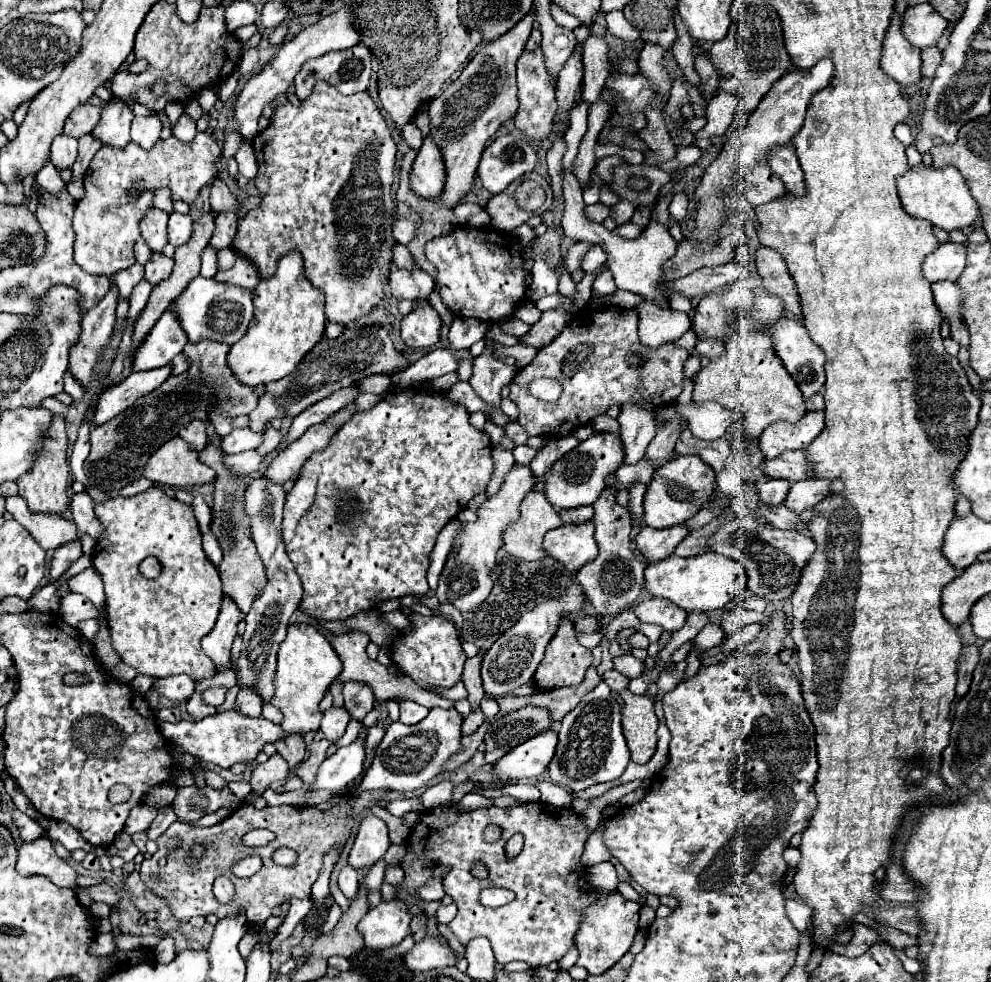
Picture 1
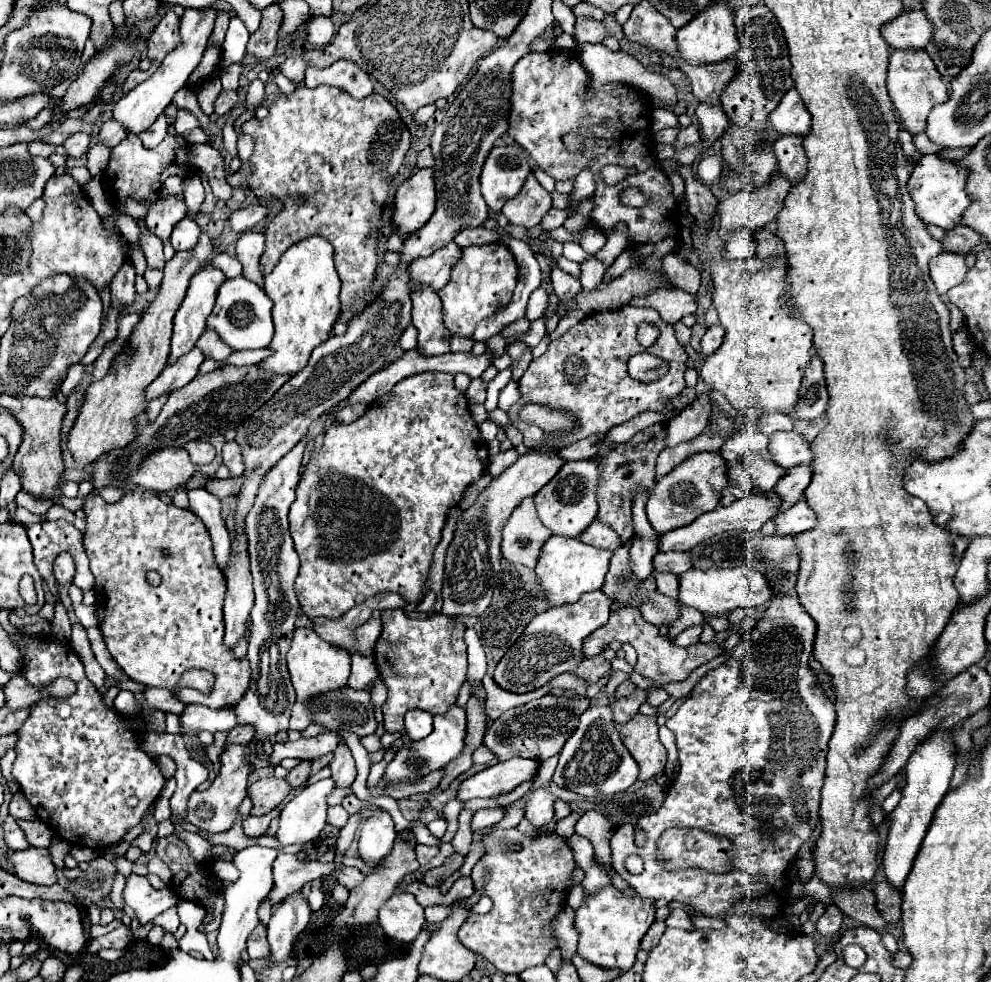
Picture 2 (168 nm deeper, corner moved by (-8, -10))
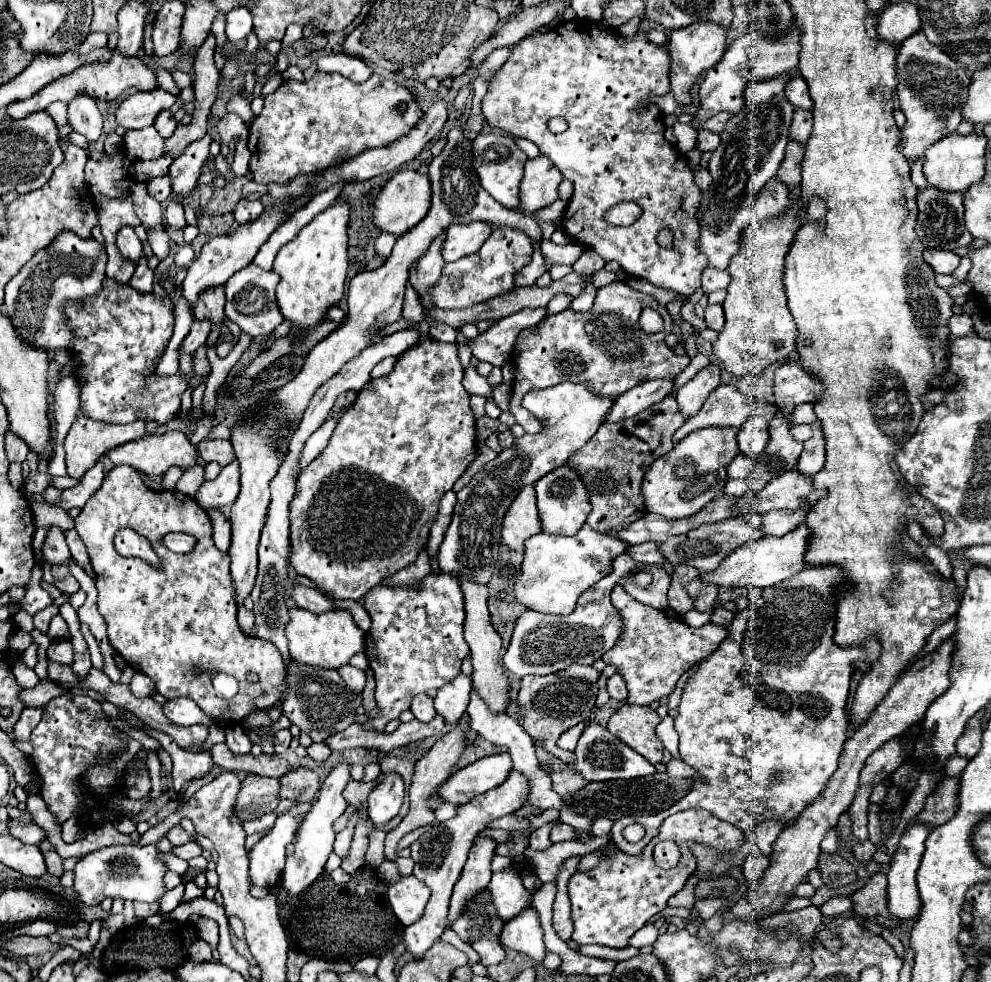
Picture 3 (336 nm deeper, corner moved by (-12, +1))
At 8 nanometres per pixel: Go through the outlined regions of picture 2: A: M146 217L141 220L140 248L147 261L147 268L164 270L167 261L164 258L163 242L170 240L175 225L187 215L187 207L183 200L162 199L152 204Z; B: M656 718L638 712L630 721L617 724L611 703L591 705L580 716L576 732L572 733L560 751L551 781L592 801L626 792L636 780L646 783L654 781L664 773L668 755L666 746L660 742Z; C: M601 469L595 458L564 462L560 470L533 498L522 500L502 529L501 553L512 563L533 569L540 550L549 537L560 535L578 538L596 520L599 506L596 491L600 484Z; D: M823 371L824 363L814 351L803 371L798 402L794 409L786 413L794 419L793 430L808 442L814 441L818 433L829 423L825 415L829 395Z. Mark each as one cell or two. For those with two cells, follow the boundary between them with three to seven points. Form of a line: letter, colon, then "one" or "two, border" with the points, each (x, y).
A: two, border (141, 225), (154, 233), (162, 242)
B: two, border (617, 724), (615, 728), (621, 741), (638, 765), (637, 779)
C: two, border (533, 497), (537, 517), (554, 534)
D: two, border (824, 414), (814, 418), (796, 417), (794, 419)

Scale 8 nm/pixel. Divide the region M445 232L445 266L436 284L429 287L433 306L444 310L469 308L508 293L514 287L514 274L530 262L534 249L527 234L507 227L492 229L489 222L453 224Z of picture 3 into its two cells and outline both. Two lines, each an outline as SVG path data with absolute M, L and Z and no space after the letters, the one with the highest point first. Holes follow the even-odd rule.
M476 221L450 225L445 232L443 257L445 263L451 263L478 252L493 229L489 222Z
M499 227L493 229L492 234L484 241L480 250L463 256L456 262L445 263L442 267L442 272L439 280L432 287L429 287L429 295L431 296L433 306L444 310L464 309L470 306L475 306L480 302L487 301L489 298L504 293L508 293L514 287L514 274L530 262L534 247L529 242L527 234L523 234L520 230L514 230L507 227Z

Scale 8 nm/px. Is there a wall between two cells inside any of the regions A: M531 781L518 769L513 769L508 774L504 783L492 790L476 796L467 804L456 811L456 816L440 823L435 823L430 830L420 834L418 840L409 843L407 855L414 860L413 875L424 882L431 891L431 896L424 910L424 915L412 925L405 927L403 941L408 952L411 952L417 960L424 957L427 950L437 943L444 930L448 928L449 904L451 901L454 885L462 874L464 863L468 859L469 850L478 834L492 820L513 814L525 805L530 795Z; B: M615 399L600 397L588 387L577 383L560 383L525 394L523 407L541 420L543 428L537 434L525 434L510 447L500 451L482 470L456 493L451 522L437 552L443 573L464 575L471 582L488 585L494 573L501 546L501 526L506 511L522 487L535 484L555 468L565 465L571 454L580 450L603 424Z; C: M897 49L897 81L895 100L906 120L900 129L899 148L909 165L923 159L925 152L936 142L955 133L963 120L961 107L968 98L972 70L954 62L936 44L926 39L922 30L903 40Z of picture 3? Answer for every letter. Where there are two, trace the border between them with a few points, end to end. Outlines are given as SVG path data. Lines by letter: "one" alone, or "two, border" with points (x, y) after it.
A: one
B: one
C: one

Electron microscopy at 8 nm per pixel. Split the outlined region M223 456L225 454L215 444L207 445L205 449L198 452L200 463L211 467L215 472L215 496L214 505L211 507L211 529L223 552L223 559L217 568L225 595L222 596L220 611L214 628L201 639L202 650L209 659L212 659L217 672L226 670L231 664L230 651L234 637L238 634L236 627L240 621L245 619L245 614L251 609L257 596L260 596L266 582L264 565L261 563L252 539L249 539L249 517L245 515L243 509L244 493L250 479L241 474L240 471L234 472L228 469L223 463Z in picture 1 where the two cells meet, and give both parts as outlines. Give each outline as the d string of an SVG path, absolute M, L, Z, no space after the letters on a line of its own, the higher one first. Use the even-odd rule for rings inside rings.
M215 444L207 445L205 449L198 452L200 463L211 467L215 472L215 496L213 499L214 505L211 507L211 529L223 552L223 559L217 566L222 589L225 595L234 600L242 613L247 614L247 611L252 607L252 603L264 589L265 569L260 556L257 554L256 546L252 539L249 539L249 517L245 515L243 509L244 493L250 479L241 474L240 471L234 472L228 469L223 463L223 456L225 454Z
M228 595L222 596L220 611L216 624L208 635L201 639L201 647L205 655L212 659L216 665L217 672L222 672L231 664L232 643L238 634L238 623L245 619L234 600Z

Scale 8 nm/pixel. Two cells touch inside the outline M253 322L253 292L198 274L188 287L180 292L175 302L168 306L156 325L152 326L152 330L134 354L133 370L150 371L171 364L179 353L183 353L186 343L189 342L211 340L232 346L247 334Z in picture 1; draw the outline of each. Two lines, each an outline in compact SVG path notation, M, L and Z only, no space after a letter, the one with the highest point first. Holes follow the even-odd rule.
M199 274L180 292L174 304L176 316L191 343L211 340L232 346L247 334L251 323L255 322L253 292Z
M173 303L160 316L156 325L152 326L135 352L133 370L150 371L171 364L179 353L183 353L186 343L189 343L189 339L180 325Z

